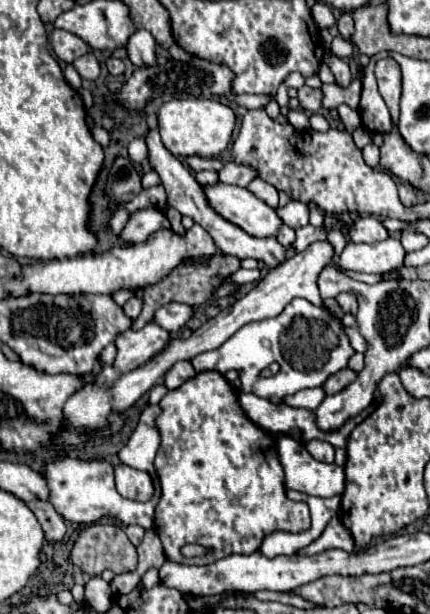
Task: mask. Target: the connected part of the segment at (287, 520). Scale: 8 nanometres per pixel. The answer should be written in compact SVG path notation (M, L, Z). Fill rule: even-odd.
M204 371L184 381L178 389L170 389L158 403L162 413L156 417L160 431L160 447L156 453L156 473L160 477L162 497L156 505L154 531L164 545L168 561L186 565L208 565L232 553L250 555L260 549L262 539L274 531L300 533L310 527L310 511L306 503L290 501L284 487L284 471L276 461L276 439L272 433L254 425L238 403L238 391L218 371ZM198 543L212 549L212 555L186 559L180 547Z

